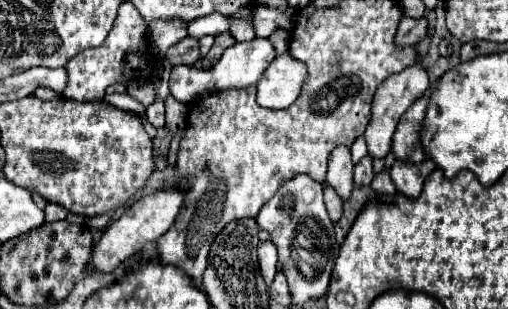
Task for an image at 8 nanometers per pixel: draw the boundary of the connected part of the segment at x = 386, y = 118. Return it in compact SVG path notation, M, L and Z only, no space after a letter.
M414 63L410 67L406 67L402 73L396 73L394 77L388 77L380 87L378 93L374 95L374 105L372 105L372 119L370 125L366 127L366 143L368 143L368 153L376 159L376 157L386 157L390 151L390 143L392 143L392 135L396 131L396 125L400 121L400 117L406 113L406 109L424 95L424 91L430 87L430 79L426 69L422 67L422 63Z

